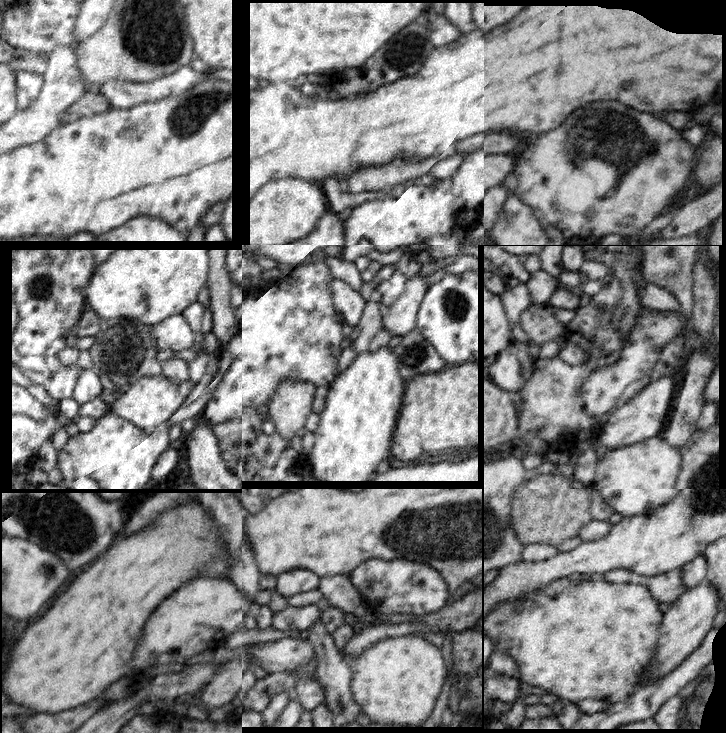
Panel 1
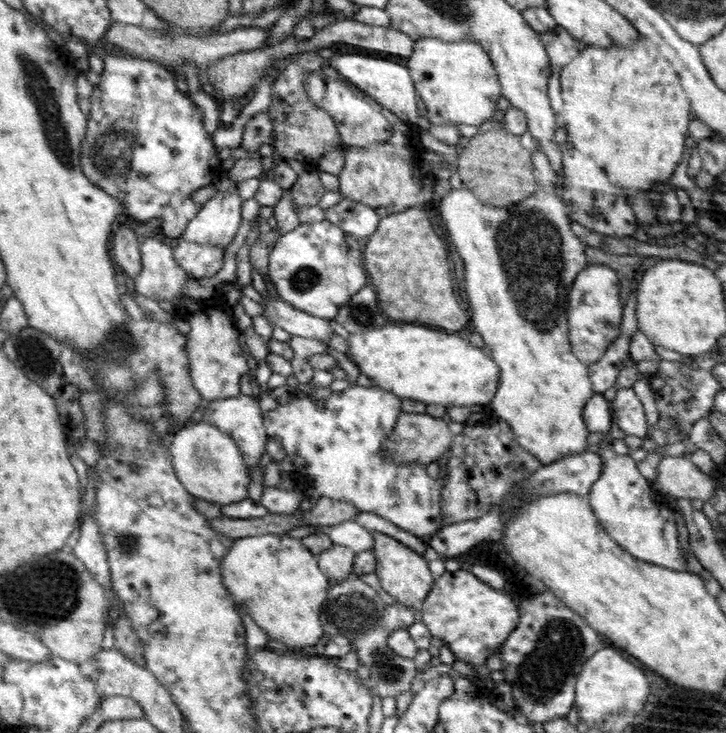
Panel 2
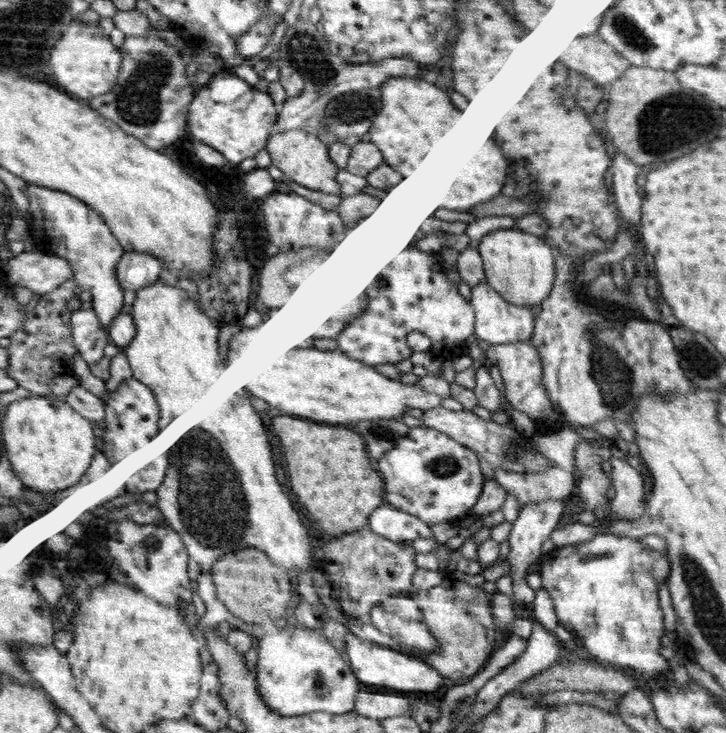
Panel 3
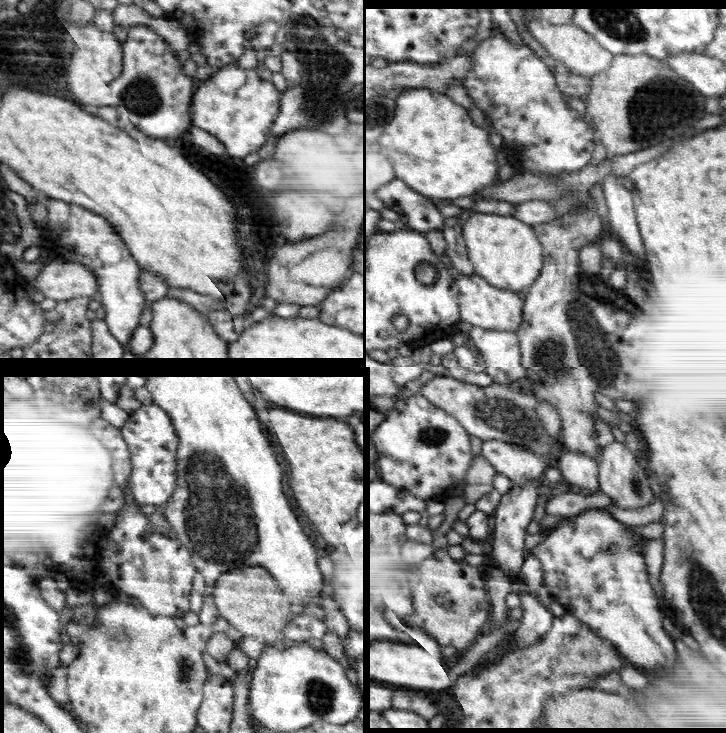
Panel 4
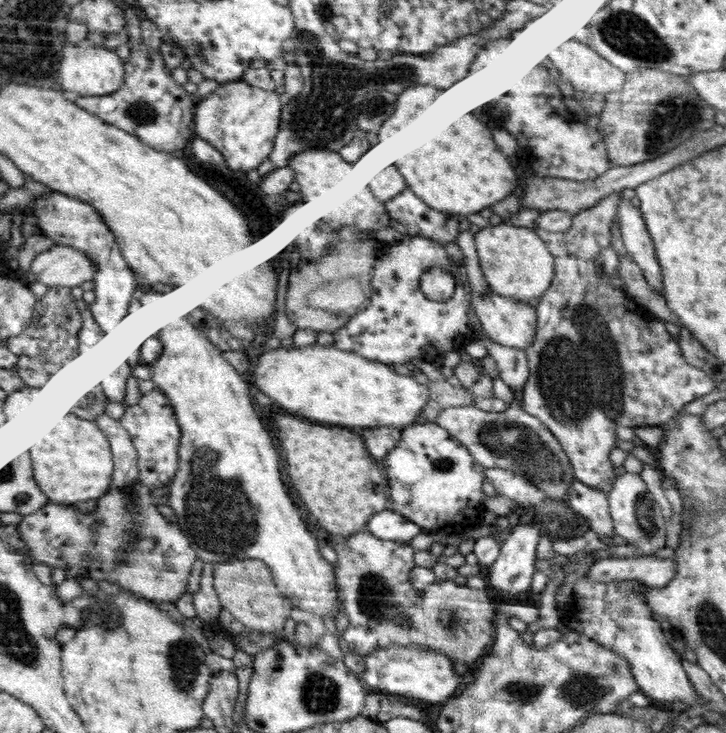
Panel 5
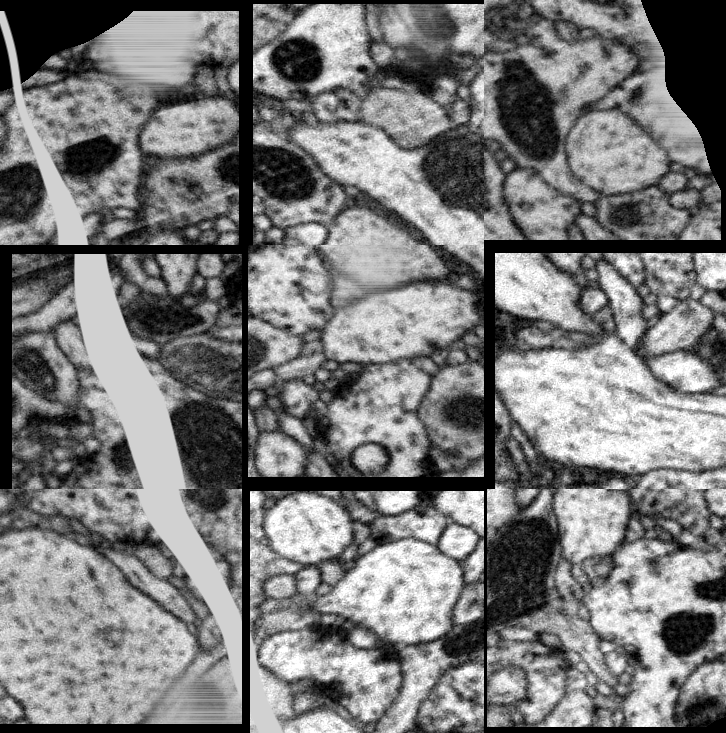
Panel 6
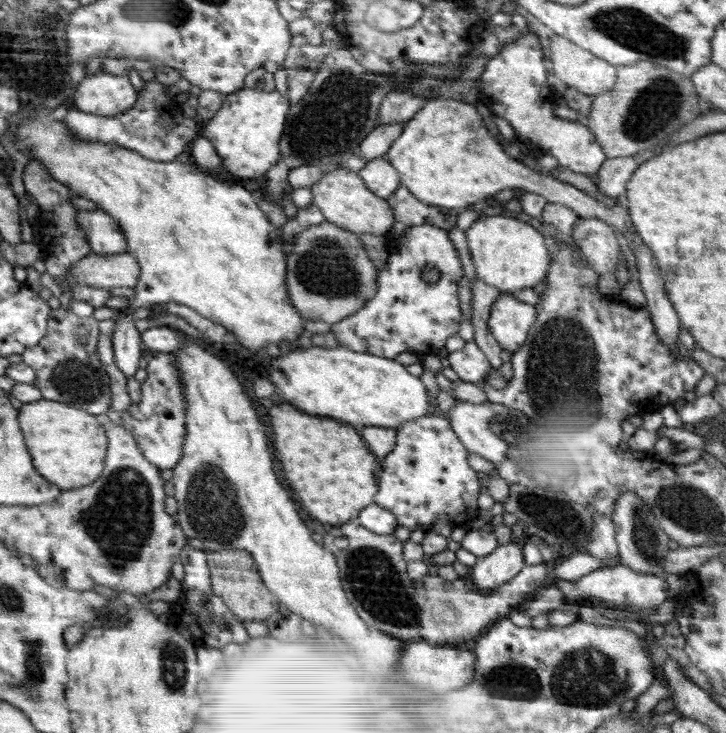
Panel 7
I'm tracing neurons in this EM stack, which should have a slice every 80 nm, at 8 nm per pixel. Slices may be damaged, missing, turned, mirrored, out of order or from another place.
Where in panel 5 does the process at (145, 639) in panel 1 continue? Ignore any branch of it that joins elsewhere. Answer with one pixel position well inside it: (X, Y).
(74, 223)

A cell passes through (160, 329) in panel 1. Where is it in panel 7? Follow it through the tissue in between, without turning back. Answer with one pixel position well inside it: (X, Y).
(383, 178)

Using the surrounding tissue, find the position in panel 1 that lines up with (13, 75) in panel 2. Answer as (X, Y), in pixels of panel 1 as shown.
(692, 47)

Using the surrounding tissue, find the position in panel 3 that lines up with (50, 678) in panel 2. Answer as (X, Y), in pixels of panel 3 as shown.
(663, 45)

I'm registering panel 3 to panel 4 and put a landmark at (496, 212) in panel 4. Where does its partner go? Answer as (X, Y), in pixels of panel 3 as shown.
(510, 225)

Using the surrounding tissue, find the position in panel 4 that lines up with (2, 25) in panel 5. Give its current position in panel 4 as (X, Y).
(16, 36)

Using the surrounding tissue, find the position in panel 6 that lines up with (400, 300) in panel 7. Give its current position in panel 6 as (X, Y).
(387, 422)

